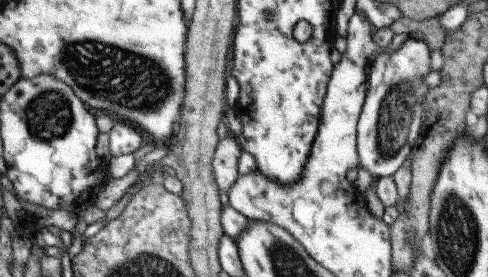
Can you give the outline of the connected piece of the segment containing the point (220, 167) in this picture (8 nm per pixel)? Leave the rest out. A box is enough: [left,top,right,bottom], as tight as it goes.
[212,134,241,192]

